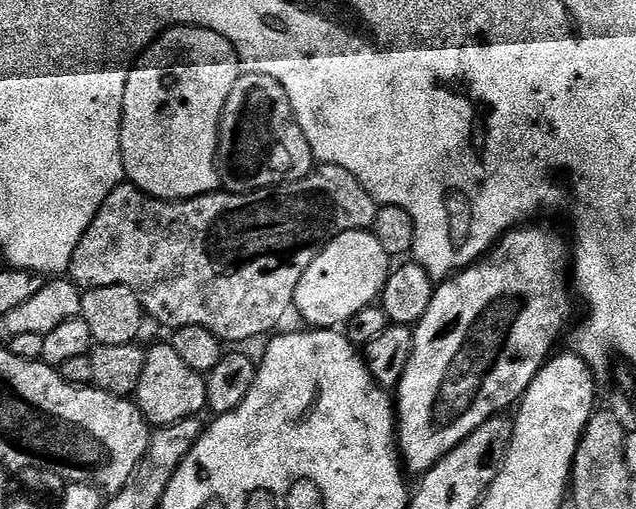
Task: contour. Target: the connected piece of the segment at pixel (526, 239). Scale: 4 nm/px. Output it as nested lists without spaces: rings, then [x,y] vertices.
[[[518,227],[504,234],[497,244],[489,250],[487,259],[476,265],[470,265],[468,269],[460,270],[456,275],[442,280],[436,286],[431,299],[431,307],[427,307],[427,315],[423,315],[421,322],[413,329],[411,363],[407,363],[407,371],[403,373],[403,379],[395,390],[399,452],[403,458],[404,468],[410,474],[424,475],[431,467],[435,467],[435,463],[439,463],[439,459],[446,457],[456,445],[463,443],[463,439],[467,439],[467,435],[471,435],[483,423],[487,423],[492,417],[512,410],[520,402],[522,395],[527,391],[527,387],[531,387],[531,379],[535,379],[535,375],[539,375],[545,362],[558,348],[558,346],[556,347],[557,340],[564,335],[565,328],[568,327],[569,320],[573,317],[574,294],[571,292],[571,281],[566,273],[567,245],[564,245],[555,234],[548,233],[545,229],[529,228],[533,227]]]

